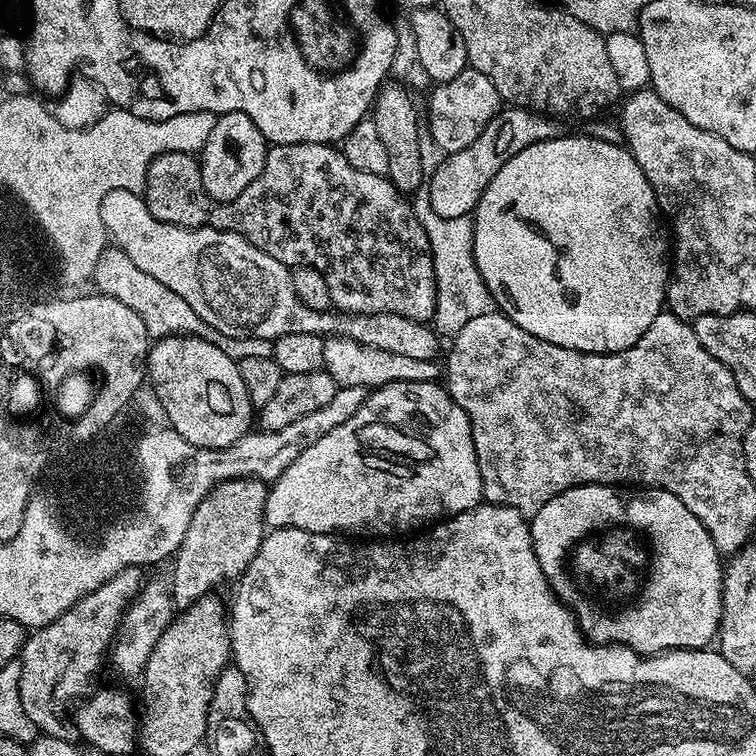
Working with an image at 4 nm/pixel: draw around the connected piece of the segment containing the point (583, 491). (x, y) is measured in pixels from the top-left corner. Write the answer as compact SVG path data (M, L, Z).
M579 484L577 488L550 498L550 502L546 502L534 513L530 520L532 545L546 574L556 571L556 559L563 556L565 547L578 540L579 536L588 536L588 548L592 548L592 540L596 540L596 532L592 532L592 528L618 516L616 491L615 487L607 484Z

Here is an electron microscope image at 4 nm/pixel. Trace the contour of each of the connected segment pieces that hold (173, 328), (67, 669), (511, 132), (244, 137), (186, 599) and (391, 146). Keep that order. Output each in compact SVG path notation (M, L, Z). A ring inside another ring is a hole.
M115 246L105 247L104 253L100 255L94 277L95 284L95 291L99 295L118 298L118 302L130 306L130 310L134 310L134 314L138 314L138 318L142 318L142 323L146 326L148 335L153 341L161 340L164 336L197 336L218 346L218 350L222 350L222 354L226 354L237 362L251 356L266 358L273 355L274 344L271 340L230 338L223 336L206 322L202 322L202 318L198 318L198 314L194 314L194 310L190 306L190 302L186 302L186 298L174 294L174 290L170 290L170 286L162 286L162 282L158 282L158 278L154 278L151 274L146 274L146 270L138 270L138 266L134 266L134 262L130 262L130 258L125 252Z
M140 568L122 570L117 576L110 578L110 582L98 586L98 590L86 594L77 604L70 606L70 610L63 612L54 622L50 622L45 628L35 629L25 639L24 647L20 649L18 657L20 661L20 697L26 714L30 714L30 718L43 735L69 741L77 739L78 733L73 717L70 715L70 705L77 698L89 695L97 687L96 679L100 676L100 667L103 664L105 667L110 645L116 638L117 628L120 627L121 615L142 587L140 574L142 574Z
M501 107L498 115L490 118L486 130L482 130L482 134L478 134L478 138L474 138L466 150L447 153L433 172L431 169L426 180L428 207L442 218L468 216L482 198L486 186L490 186L494 174L498 174L498 170L502 170L502 166L506 166L514 154L522 154L526 146L534 146L561 135L562 128L556 124L559 123L553 117L533 112L530 108Z
M226 112L216 116L214 130L210 130L210 138L206 138L203 148L198 153L200 169L202 170L202 186L206 186L206 194L216 204L225 204L242 194L254 178L258 178L264 172L264 160L268 157L269 143L264 135L254 126L250 118L241 112Z
M251 478L223 480L200 503L198 510L194 510L194 518L190 518L186 538L182 538L180 549L176 551L174 557L176 565L172 568L172 576L170 575L172 598L177 609L188 608L204 595L215 593L219 584L224 584L227 580L236 582L243 576L266 535L264 507L266 506L268 490L269 485L262 480Z
M385 83L377 92L375 101L370 109L370 119L374 126L378 126L378 135L382 137L382 142L386 146L390 166L388 167L388 181L397 188L398 191L405 194L421 191L422 185L426 180L426 168L424 172L424 152L420 149L420 132L422 136L422 120L416 117L416 104L412 101L412 96L400 84Z

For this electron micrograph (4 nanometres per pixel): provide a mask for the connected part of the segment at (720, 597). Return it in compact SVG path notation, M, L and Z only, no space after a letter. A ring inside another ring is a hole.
M648 490L642 498L634 500L628 510L628 518L652 534L656 543L656 567L648 592L636 597L636 588L640 588L640 568L644 568L644 556L648 548L636 544L632 532L612 532L600 540L600 588L594 594L600 603L600 636L608 642L623 644L641 654L671 652L674 648L708 648L717 639L720 631L720 619L724 613L724 590L726 572L722 567L722 553L716 549L706 526L678 502L674 494L663 490ZM628 603L636 603L628 608Z

